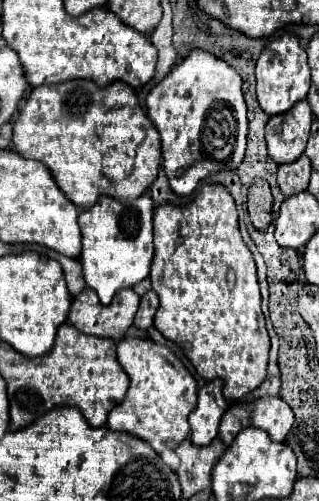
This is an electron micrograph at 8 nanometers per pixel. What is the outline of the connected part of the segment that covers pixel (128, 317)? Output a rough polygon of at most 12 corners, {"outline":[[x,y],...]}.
{"outline":[[86,287],[68,319],[86,335],[120,341],[134,321],[134,289],[100,305]]}

